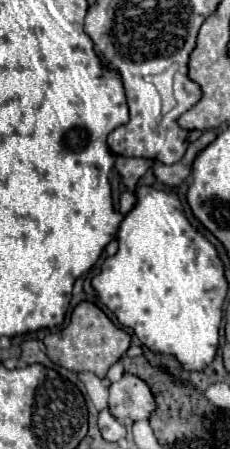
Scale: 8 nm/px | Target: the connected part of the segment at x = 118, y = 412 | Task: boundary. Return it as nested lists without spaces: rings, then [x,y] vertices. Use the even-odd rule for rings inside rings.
[[[126,374],[122,380],[110,384],[108,408],[118,420],[148,420],[156,404],[150,394],[150,388],[138,376]]]

